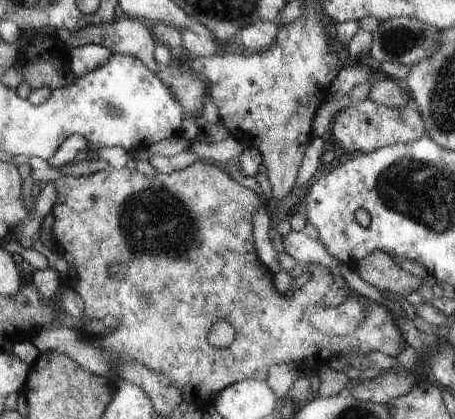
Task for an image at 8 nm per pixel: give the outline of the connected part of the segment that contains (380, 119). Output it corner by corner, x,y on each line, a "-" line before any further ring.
370,98
346,106
344,110
336,112
330,122
334,146
352,154
368,154
392,144
408,144
412,140
422,138
426,130
420,112
412,104
406,104
404,108
388,108
372,102

